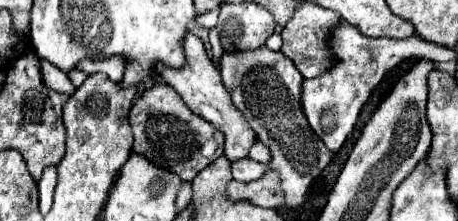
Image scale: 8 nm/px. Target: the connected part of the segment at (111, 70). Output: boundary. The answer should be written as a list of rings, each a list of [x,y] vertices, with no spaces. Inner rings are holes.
[[[102,59],[98,63],[80,63],[78,69],[82,69],[84,73],[96,73],[96,71],[102,71],[106,73],[112,81],[122,81],[122,71],[126,67],[126,61],[124,59]]]

